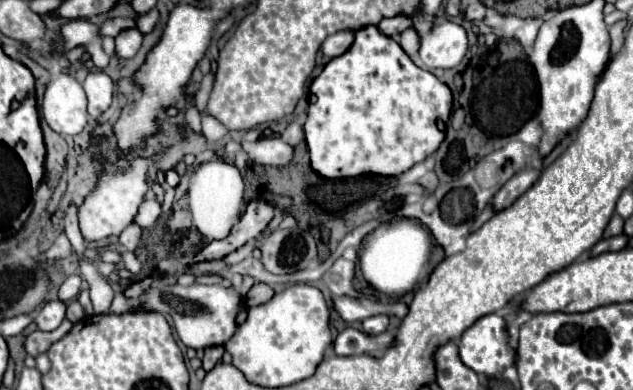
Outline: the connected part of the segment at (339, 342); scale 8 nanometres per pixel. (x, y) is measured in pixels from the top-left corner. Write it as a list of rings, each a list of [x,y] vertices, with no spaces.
[[[345,327],[337,339],[333,341],[333,351],[337,355],[361,355],[361,353],[371,353],[377,355],[381,353],[385,347],[389,347],[389,343],[393,341],[391,333],[381,333],[381,335],[365,335],[353,327]]]

